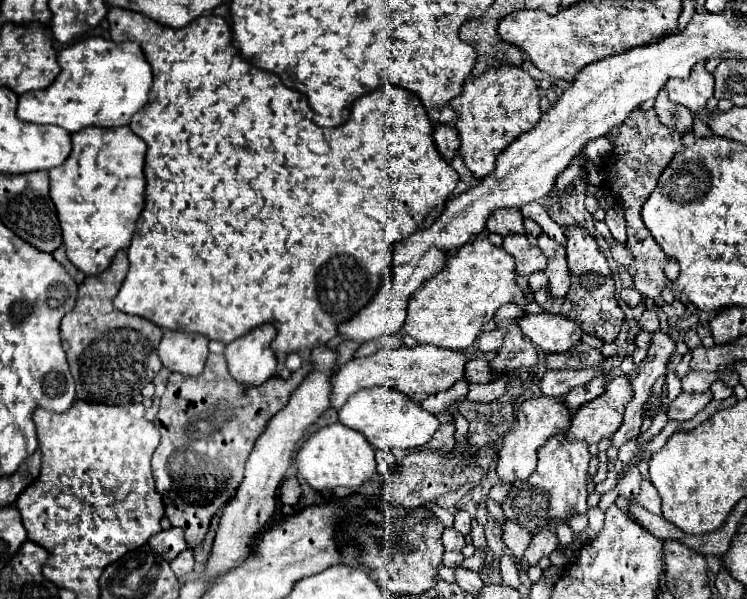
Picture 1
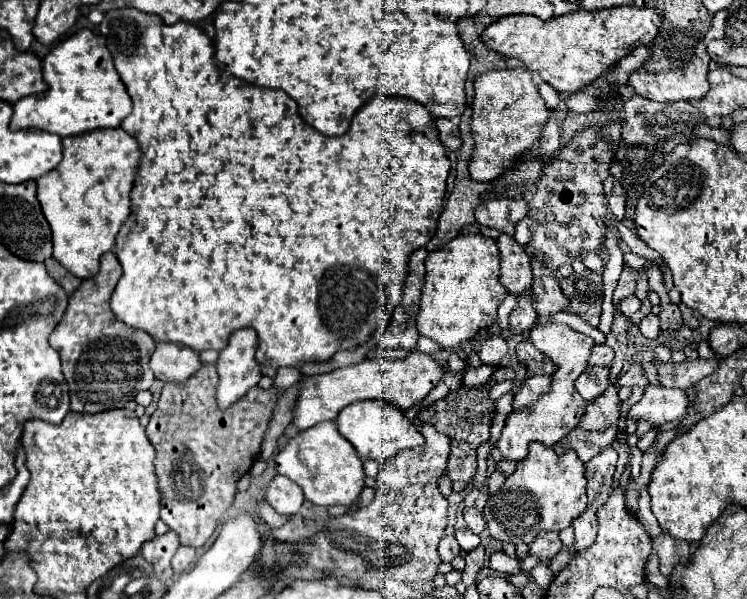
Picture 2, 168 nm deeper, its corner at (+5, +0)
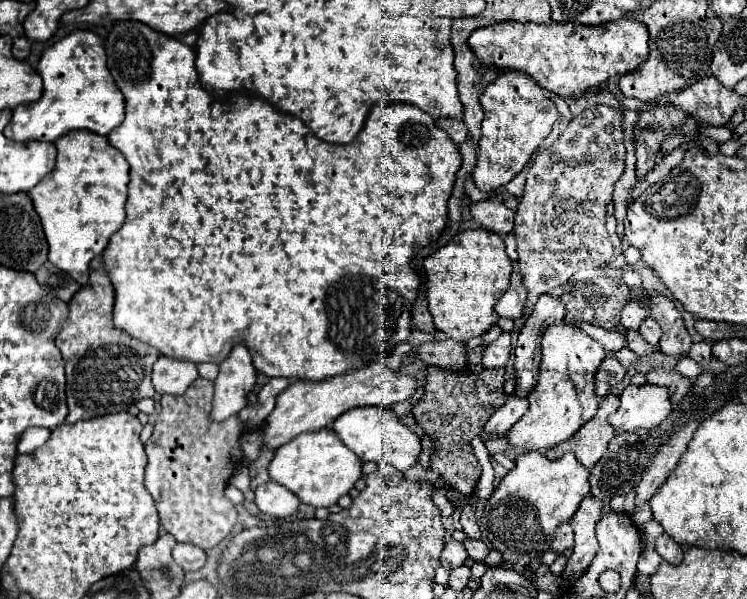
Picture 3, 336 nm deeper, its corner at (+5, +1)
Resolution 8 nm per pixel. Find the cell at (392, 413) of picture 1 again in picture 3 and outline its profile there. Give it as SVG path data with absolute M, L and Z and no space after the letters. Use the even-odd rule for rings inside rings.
M383 407L351 409L343 415L339 415L339 419L335 419L333 431L361 461L393 465L399 471L405 471L411 465L415 465L417 457L423 449L421 439L409 427L405 427L391 409L383 409Z

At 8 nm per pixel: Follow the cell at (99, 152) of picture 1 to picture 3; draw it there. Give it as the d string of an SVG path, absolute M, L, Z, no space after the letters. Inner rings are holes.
M69 131L55 141L55 147L55 169L27 195L45 229L49 243L47 259L79 285L85 285L89 279L89 261L103 253L111 235L125 221L129 163L105 137L91 135L89 131Z

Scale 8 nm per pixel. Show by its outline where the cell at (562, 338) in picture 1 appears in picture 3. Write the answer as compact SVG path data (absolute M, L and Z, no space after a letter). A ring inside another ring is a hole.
M557 323L557 327L547 327L541 341L541 365L539 381L529 393L529 411L515 423L511 435L507 435L511 447L521 451L543 451L561 441L573 437L599 409L599 397L595 395L593 377L607 357L607 351L591 339L579 327Z

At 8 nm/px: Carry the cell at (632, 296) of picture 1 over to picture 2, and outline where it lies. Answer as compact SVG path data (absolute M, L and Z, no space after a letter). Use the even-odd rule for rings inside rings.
M627 296L627 298L623 298L623 300L619 302L619 310L621 310L621 314L625 314L625 316L633 316L633 314L639 310L639 306L641 306L641 300L639 300L637 296Z

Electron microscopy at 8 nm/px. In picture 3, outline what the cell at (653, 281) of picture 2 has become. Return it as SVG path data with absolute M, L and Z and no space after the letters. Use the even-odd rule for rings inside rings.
M653 295L651 307L649 307L649 317L653 317L663 329L659 349L667 355L687 357L693 343L691 343L691 335L687 333L687 329L683 325L683 317L675 309L673 301L663 299L661 295Z

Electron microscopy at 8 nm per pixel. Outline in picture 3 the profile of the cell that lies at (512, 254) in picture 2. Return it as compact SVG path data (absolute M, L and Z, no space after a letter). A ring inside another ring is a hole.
M513 273L509 289L507 289L507 291L503 293L503 297L495 303L495 313L497 313L499 317L517 321L517 319L521 319L521 317L525 315L525 299L527 299L527 289L525 289L521 277Z

